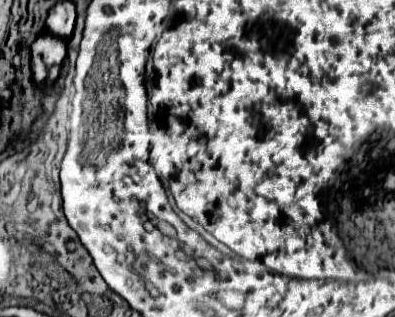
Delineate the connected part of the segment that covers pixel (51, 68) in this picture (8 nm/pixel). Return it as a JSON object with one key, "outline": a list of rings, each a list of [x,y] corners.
{"outline":[[[42,32],[32,42],[32,72],[36,84],[52,84],[60,74],[60,64],[66,58],[66,42]]]}

